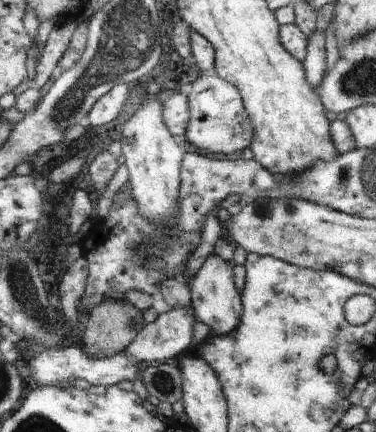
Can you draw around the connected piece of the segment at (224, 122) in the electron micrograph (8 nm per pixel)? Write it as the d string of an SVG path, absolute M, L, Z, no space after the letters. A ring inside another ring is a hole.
M212 72L202 75L191 83L191 90L187 97L190 121L185 138L189 144L201 149L200 153L222 153L223 155L250 149L254 139L254 126L245 110L239 89Z

